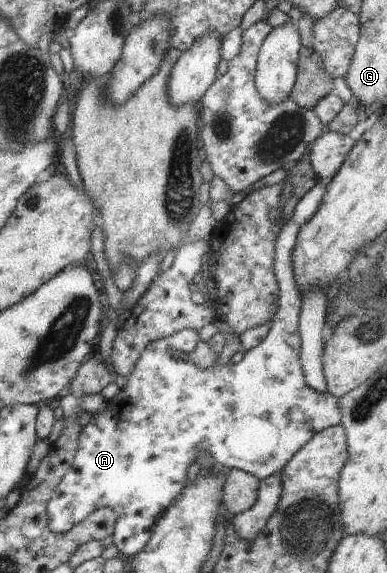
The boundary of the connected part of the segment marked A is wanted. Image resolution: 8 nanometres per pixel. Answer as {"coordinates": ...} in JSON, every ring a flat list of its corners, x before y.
{"coordinates":[[317,181,317,184,301,197,289,220,284,222,277,233,273,259,273,272,279,293,277,311,263,341,247,351,237,364,228,363,225,366,206,369,198,368,187,358,200,340,198,330,186,328,167,338,149,343,129,373,126,387,120,390,119,395,106,399,105,409,93,414,92,420,80,427,79,448,73,464,47,503,47,524,54,533,66,533,97,509,112,508,117,515,113,544,116,545,117,551,132,557,150,539,156,518,172,505,174,498,187,484,187,469,199,454,210,454,216,461,216,466,226,471,236,468,260,480,266,479,282,471,294,454,302,449,315,433,341,423,339,397,334,397,328,391,314,391,306,385,300,361,301,295,295,286,291,258,299,229,316,213,325,189,326,186]]}

